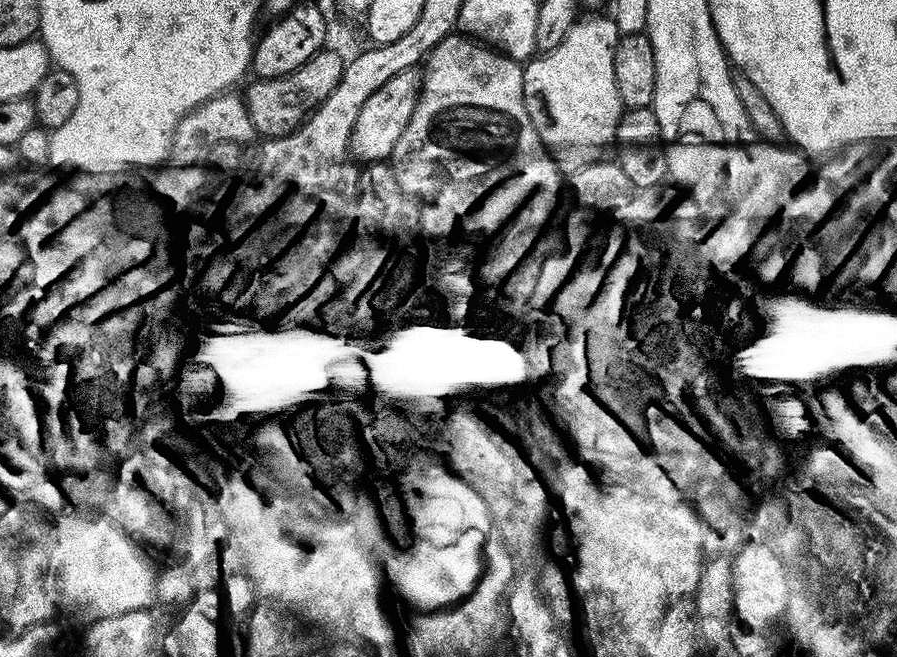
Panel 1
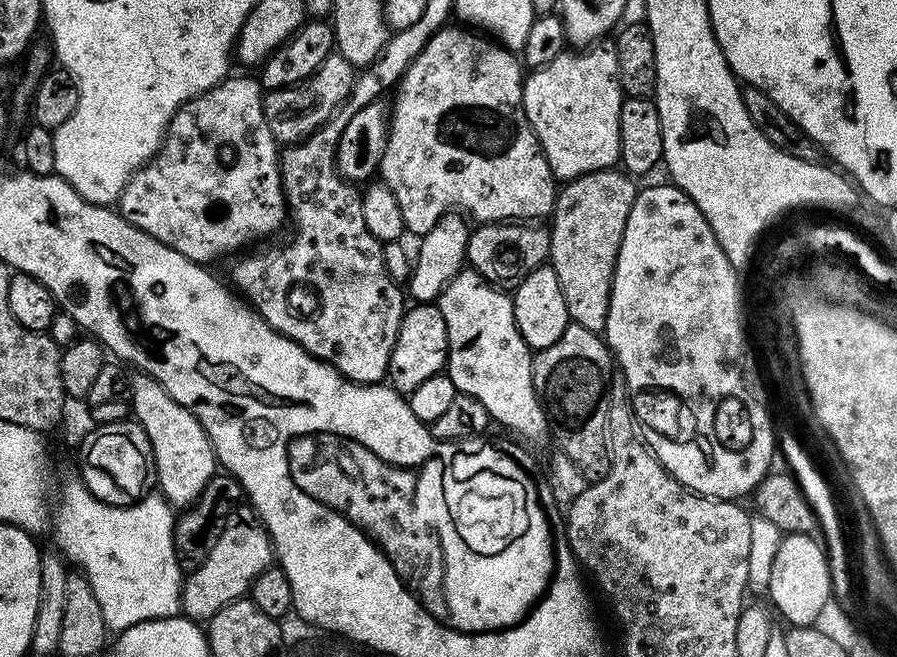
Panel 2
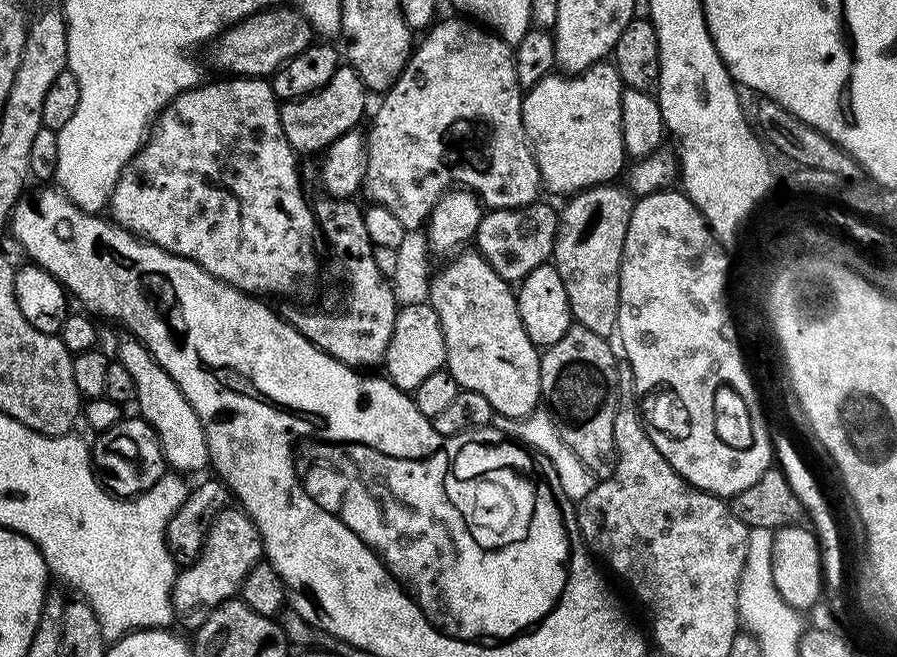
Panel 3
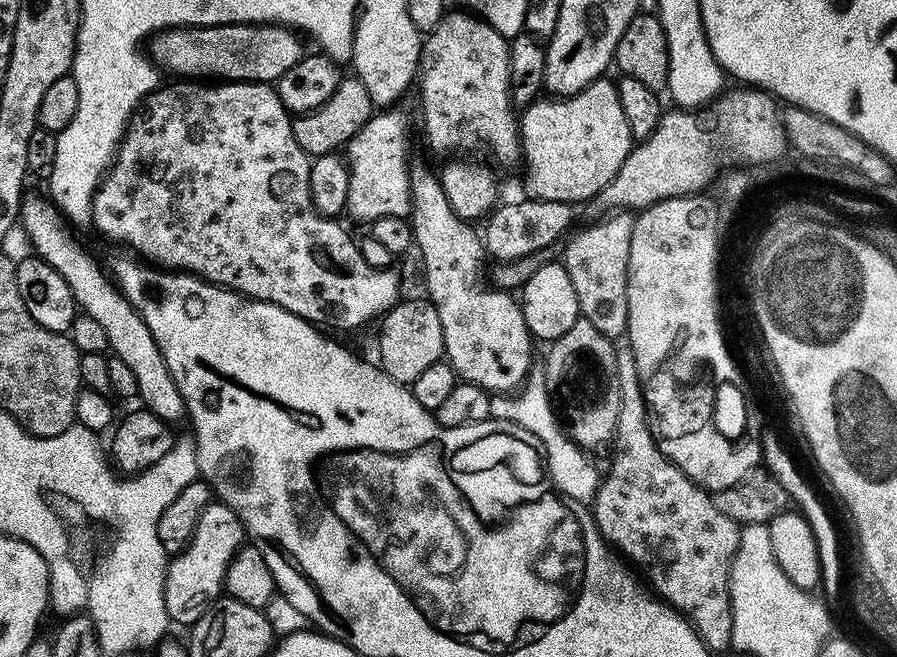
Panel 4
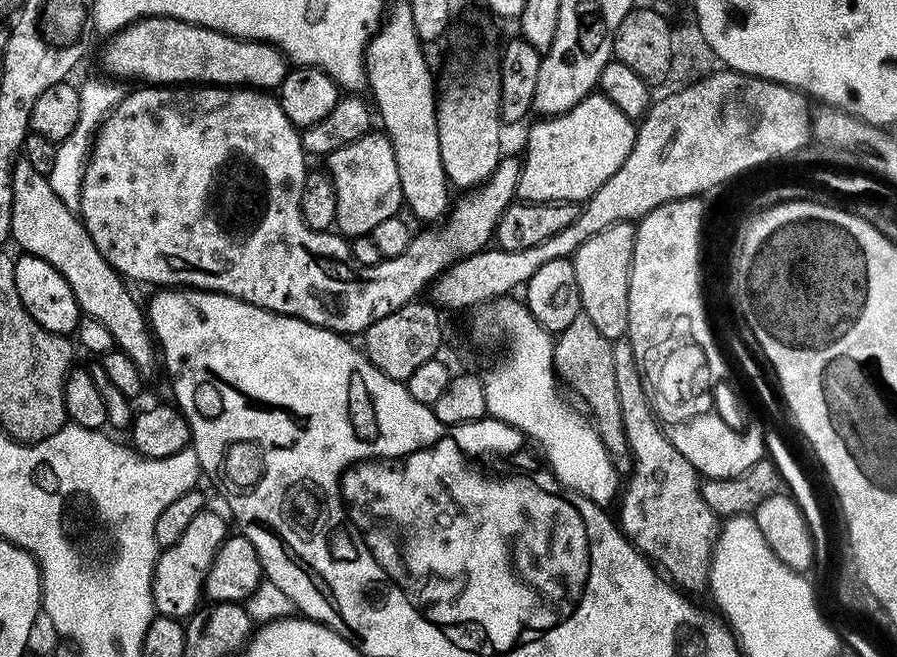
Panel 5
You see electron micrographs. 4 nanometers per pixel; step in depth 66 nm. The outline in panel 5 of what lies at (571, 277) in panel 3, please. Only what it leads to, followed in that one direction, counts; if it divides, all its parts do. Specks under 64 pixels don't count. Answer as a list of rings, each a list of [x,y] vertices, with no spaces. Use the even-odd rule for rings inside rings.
[[[625,222],[612,224],[602,234],[594,234],[594,238],[586,238],[578,246],[575,256],[571,257],[574,274],[578,277],[578,294],[583,315],[594,322],[594,326],[605,338],[610,341],[623,340],[628,334],[630,322],[630,274],[632,273],[632,255],[634,254],[634,238],[636,237],[636,224]]]

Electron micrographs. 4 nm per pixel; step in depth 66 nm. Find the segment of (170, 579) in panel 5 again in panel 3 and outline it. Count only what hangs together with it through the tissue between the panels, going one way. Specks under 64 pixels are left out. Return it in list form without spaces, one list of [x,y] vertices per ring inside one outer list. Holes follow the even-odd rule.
[[[226,506],[217,511],[213,518],[206,545],[192,563],[177,573],[172,584],[173,615],[179,620],[181,617],[181,624],[189,630],[199,628],[209,613],[222,601],[233,599],[239,593],[247,572],[263,555],[263,543],[256,531],[256,525],[243,509]]]

